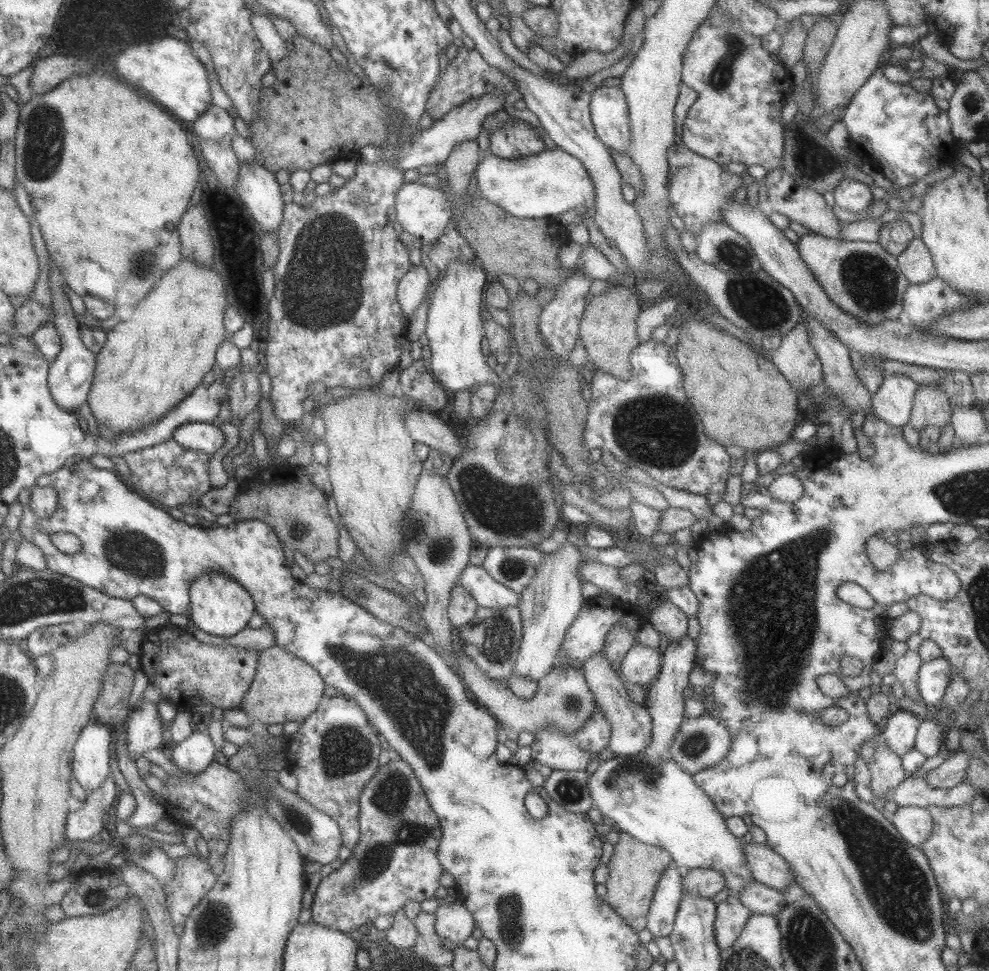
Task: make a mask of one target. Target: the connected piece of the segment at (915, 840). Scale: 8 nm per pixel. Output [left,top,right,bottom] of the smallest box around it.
[889,806,933,847]

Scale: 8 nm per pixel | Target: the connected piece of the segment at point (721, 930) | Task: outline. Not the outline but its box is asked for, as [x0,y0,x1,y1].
[714,894,750,951]

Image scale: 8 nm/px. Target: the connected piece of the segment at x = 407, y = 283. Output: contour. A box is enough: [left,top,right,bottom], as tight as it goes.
[397,264,429,319]

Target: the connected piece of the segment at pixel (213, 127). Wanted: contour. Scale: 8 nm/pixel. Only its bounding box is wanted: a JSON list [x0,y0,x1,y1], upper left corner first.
[193,105,236,145]

